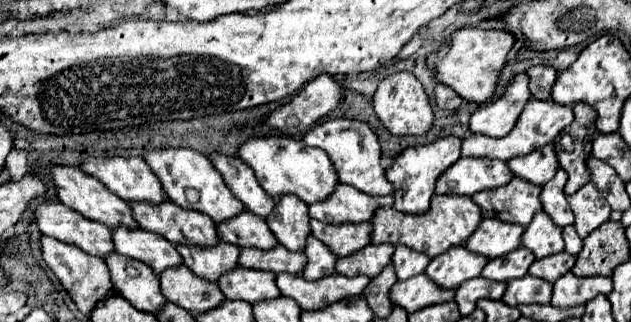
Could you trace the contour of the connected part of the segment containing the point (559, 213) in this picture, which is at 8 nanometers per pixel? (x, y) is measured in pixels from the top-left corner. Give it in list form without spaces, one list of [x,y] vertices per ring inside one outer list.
[[[559,169],[557,175],[541,191],[543,209],[553,219],[553,223],[559,227],[573,225],[573,211],[571,211],[567,197],[563,193],[565,183],[567,183],[567,173],[563,169]]]

